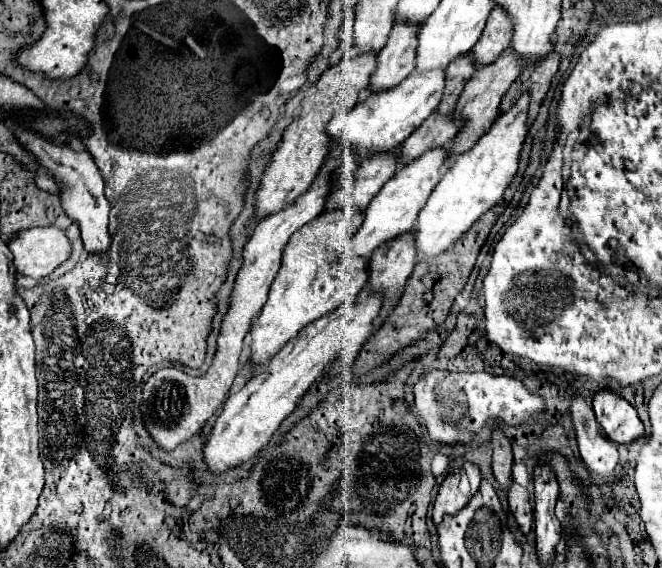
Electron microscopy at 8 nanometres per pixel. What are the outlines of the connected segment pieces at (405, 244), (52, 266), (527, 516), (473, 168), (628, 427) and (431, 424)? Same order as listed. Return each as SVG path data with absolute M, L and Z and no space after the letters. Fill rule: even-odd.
M403 233L403 237L387 241L387 245L381 245L371 255L369 285L373 291L383 291L387 311L395 307L397 295L403 291L409 275L413 273L415 261L415 241L411 241L411 233Z
M33 227L21 231L9 243L9 249L15 255L15 269L35 281L51 275L73 251L65 231L57 227Z
M515 481L509 485L509 509L519 523L519 531L529 533L533 525L533 505L529 501L529 489L517 485Z
M523 93L515 105L499 115L491 129L479 137L479 141L471 147L471 151L461 153L449 167L449 171L443 175L435 191L431 193L429 201L421 209L417 217L417 251L425 257L435 257L449 249L487 209L497 205L513 181L521 149L527 137L527 119L529 119L529 93Z
M603 389L593 397L593 409L605 435L615 443L631 443L643 435L643 423L637 411L617 393Z
M435 369L415 383L413 395L417 417L427 427L433 443L471 441L479 427L489 423L489 419L501 419L507 425L521 425L531 417L545 415L543 399L529 393L519 379L507 375L497 377L491 373L451 373Z

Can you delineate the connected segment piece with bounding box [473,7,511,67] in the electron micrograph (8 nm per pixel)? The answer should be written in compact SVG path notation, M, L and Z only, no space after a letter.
M495 7L489 15L481 39L473 47L475 61L479 63L479 67L493 63L499 57L499 53L509 45L511 45L511 21L507 21L507 13L503 13L503 9Z

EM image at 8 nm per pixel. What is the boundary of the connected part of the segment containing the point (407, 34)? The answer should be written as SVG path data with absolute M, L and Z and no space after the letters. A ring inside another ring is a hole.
M393 25L387 45L377 55L377 73L371 77L371 91L399 85L415 69L417 35L419 29L411 29L411 25Z

